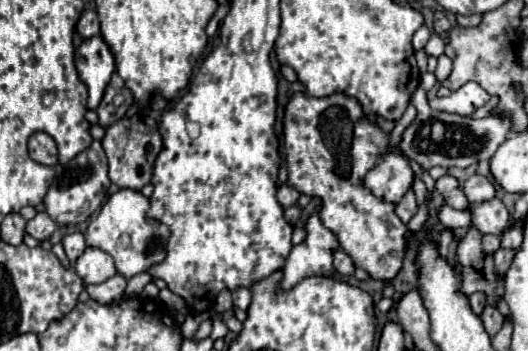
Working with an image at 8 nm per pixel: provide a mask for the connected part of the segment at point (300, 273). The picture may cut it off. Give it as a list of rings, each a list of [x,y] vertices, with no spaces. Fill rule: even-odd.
[[[320,205],[314,209],[306,223],[306,239],[292,247],[286,265],[282,269],[282,279],[278,283],[280,291],[290,291],[296,283],[310,275],[334,277],[334,251],[338,251],[338,239],[334,233],[322,225]]]

